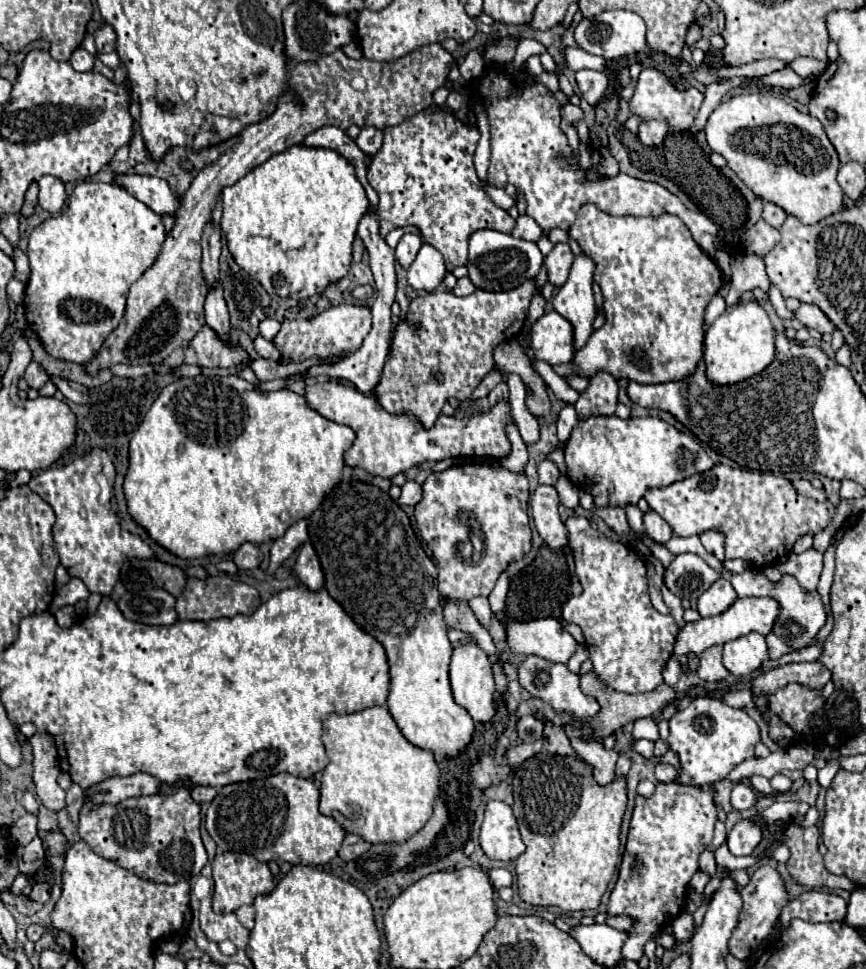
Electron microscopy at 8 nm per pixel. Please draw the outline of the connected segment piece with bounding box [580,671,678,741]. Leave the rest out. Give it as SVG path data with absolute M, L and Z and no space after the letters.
M592 671L586 673L586 675L582 675L582 679L580 679L580 689L582 689L584 693L594 695L594 697L598 699L598 703L602 705L600 715L598 715L594 721L590 721L590 725L592 725L594 731L596 731L596 737L590 737L590 739L594 739L594 741L598 741L600 737L608 737L610 733L618 731L618 727L624 727L624 725L630 723L630 721L636 721L636 719L640 719L640 717L654 715L654 713L658 713L664 705L668 705L668 703L672 703L672 701L678 699L678 693L676 693L672 687L668 687L666 683L660 683L654 691L648 691L648 693L618 693L618 691L614 691L614 689L608 689L608 685L604 685L604 681L600 681L600 677L596 677L596 673L592 673Z

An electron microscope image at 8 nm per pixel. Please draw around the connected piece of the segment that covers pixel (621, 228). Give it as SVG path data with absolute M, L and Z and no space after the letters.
M582 205L580 211L578 211L578 217L576 221L570 225L568 229L568 235L582 247L582 251L586 255L592 257L592 261L596 263L596 269L594 269L594 281L600 285L602 289L602 295L604 295L604 305L602 305L602 311L606 315L606 323L604 327L596 329L588 343L576 353L574 357L574 363L576 363L576 375L580 377L592 377L596 371L608 371L610 375L614 375L616 379L634 379L638 383L668 383L668 381L682 381L684 377L692 375L696 371L696 365L702 361L702 343L704 343L704 309L706 305L710 303L712 295L718 293L720 285L722 285L722 275L720 275L720 269L716 267L716 263L698 247L698 243L692 239L690 231L684 227L684 223L674 217L674 215L660 215L660 217L634 217L634 215L624 215L624 217L614 217L614 215L608 215L604 211L600 211L596 205Z

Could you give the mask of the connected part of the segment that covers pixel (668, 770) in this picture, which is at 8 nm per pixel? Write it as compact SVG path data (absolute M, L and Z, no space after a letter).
M660 763L660 765L656 765L656 777L658 777L658 781L664 781L664 783L674 781L676 779L676 769L672 765Z

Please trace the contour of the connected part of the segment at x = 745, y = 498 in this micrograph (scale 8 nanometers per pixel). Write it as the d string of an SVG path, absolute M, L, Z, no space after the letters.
M716 465L710 471L676 481L668 487L648 489L644 497L650 509L654 509L680 537L722 529L726 535L726 559L750 559L756 569L778 563L790 553L796 539L806 533L820 533L836 513L828 499L820 503L798 495L786 477L728 465Z

